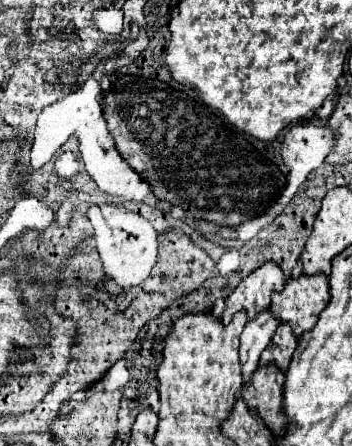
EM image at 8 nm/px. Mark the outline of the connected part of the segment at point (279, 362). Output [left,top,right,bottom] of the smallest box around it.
[261,323,297,371]

